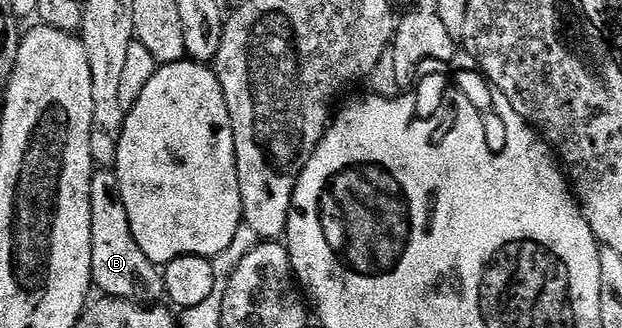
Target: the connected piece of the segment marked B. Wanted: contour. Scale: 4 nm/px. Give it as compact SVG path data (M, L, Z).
M96 171L92 175L90 195L90 215L92 216L92 283L101 294L118 300L137 303L156 303L165 296L163 272L142 255L142 247L130 231L130 219L120 198L120 188L115 172Z

